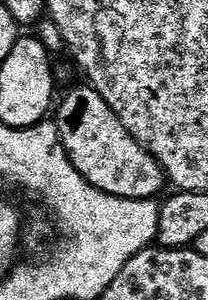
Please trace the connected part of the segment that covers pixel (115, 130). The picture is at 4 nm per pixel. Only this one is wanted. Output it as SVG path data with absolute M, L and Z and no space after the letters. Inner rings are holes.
M90 85L84 87L73 86L68 96L64 100L59 100L58 110L54 115L56 128L60 130L60 140L78 173L90 181L98 189L110 193L114 197L123 199L156 199L159 191L166 187L166 176L163 167L142 144L124 128L122 121L106 105L106 101Z

